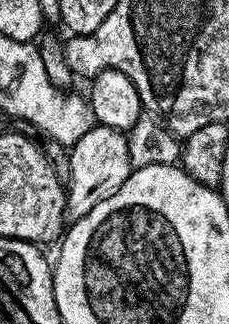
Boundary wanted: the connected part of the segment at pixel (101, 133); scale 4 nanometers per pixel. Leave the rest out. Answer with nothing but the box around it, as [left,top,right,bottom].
[66,124,132,219]

